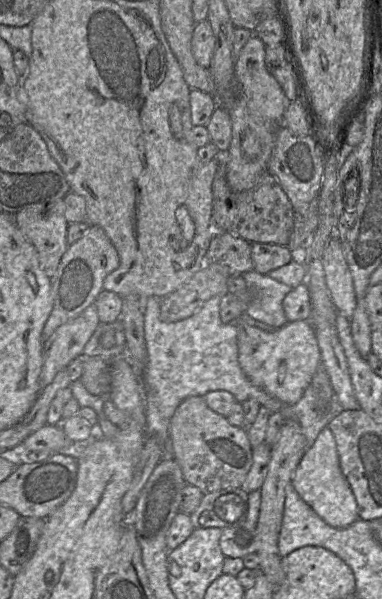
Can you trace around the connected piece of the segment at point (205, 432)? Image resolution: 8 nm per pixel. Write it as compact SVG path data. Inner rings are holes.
M202 396L184 399L170 419L171 454L179 464L187 484L196 486L203 494L227 488L241 488L252 465L252 447L247 430L229 423L226 417L208 407Z

